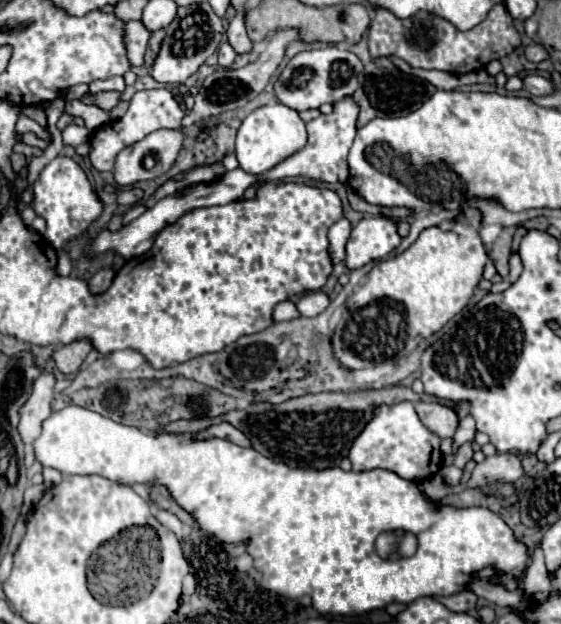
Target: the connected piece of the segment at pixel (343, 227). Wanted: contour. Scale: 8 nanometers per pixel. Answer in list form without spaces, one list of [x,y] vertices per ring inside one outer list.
[[[346,217],[330,227],[328,239],[330,239],[330,253],[334,255],[334,263],[342,261],[342,249],[346,245],[348,237],[350,237],[350,231],[352,231],[352,225],[350,225],[350,221]]]

